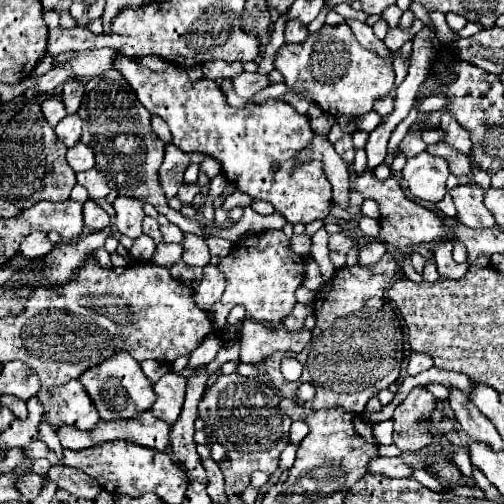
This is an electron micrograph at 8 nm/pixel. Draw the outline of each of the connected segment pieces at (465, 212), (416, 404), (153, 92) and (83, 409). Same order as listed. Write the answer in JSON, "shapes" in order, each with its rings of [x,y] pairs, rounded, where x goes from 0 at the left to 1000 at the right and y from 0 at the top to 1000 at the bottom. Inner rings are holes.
{"shapes":[[[[931,361],[931,365],[911,365],[907,373],[895,377],[899,401],[907,409],[907,433],[915,444],[931,452],[978,452],[982,437],[974,421],[958,405],[958,377]]],[[[823,766],[804,794],[784,810],[784,861],[780,881],[808,897],[831,897],[859,881],[847,853],[847,833],[863,813],[863,786],[843,766]]],[[[248,107],[228,115],[228,139],[264,171],[276,202],[335,246],[351,294],[363,302],[415,306],[435,317],[458,373],[494,385],[502,397],[538,401],[577,444],[649,433],[657,413],[657,365],[649,365],[649,349],[641,349],[641,325],[617,317],[593,333],[581,329],[585,306],[617,286],[625,262],[617,258],[613,234],[593,226],[573,202],[530,194],[522,202],[494,198],[482,214],[462,214],[450,206],[427,159],[379,163],[355,131],[304,143]],[[546,325],[554,329],[550,337],[542,333]]],[[[141,754],[117,770],[77,774],[73,794],[85,806],[85,833],[93,833],[105,853],[121,845],[181,853],[200,833],[157,754]]]]}

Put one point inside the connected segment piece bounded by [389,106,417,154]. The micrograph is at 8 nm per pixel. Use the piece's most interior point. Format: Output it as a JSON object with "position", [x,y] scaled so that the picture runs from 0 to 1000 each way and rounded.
{"position":[794,262]}

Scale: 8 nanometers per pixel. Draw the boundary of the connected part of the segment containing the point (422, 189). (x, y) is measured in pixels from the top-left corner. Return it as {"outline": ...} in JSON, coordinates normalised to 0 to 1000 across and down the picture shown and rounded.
{"outline":[[[835,302],[831,310],[808,317],[796,345],[815,385],[835,397],[871,401],[887,385],[883,361],[895,341],[883,313],[855,310],[851,302]]]}

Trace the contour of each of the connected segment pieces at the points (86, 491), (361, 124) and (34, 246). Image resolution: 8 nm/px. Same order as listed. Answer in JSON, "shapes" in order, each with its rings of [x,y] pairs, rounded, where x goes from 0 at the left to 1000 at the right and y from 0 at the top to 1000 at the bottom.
{"shapes":[[[[125,921],[101,925],[97,937],[89,940],[89,948],[101,948],[113,960],[117,972],[129,972],[141,984],[157,984],[157,988],[188,992],[192,980],[204,972],[185,948],[177,948],[157,929],[137,929],[137,925],[125,925]]],[[[736,218],[736,222],[708,234],[708,254],[712,258],[744,258],[752,242],[756,242],[756,230],[744,218]]],[[[62,460],[58,468],[46,472],[42,492],[38,492],[38,508],[50,516],[69,516],[69,512],[97,504],[101,492],[105,492],[105,484],[97,480],[89,460]]]]}

